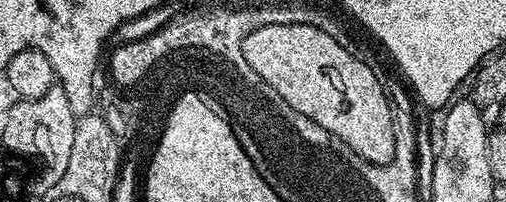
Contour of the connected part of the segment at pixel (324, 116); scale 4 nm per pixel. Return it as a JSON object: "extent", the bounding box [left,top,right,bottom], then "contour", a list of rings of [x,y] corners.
{"extent":[242,23,393,164],"contour":[[[274,23],[272,26],[252,30],[242,41],[244,59],[248,59],[248,67],[268,83],[300,115],[307,116],[315,125],[324,131],[332,131],[336,139],[340,139],[356,155],[360,155],[372,164],[388,164],[393,157],[392,111],[389,110],[388,100],[384,97],[381,79],[375,67],[361,62],[340,43],[336,43],[331,35],[318,30],[312,25],[290,23]]]}

